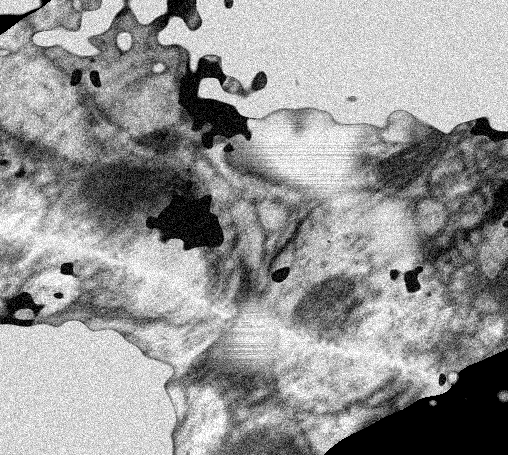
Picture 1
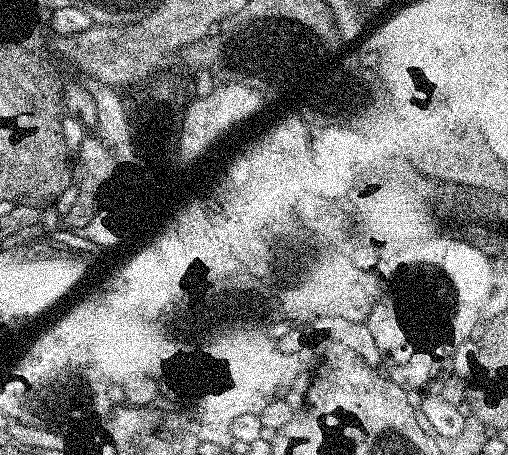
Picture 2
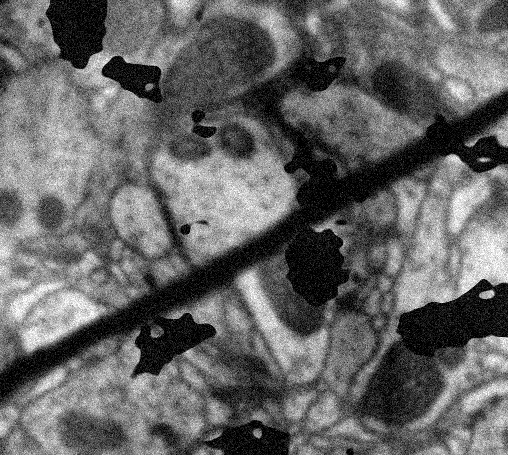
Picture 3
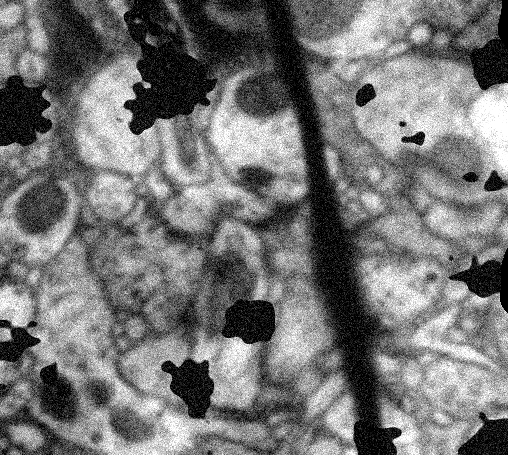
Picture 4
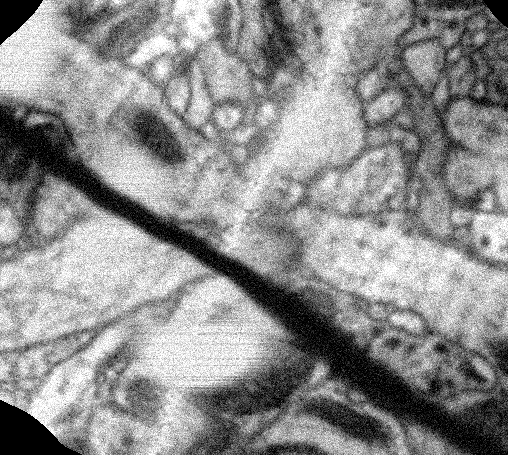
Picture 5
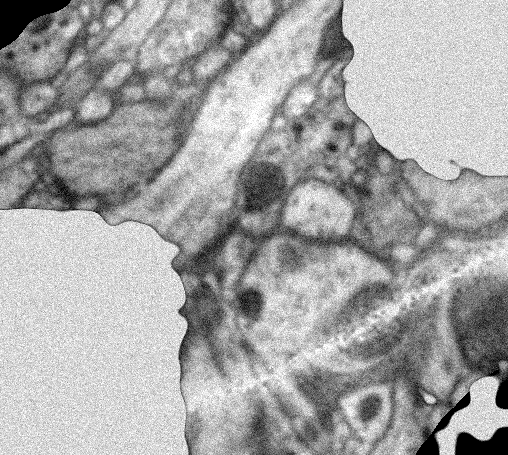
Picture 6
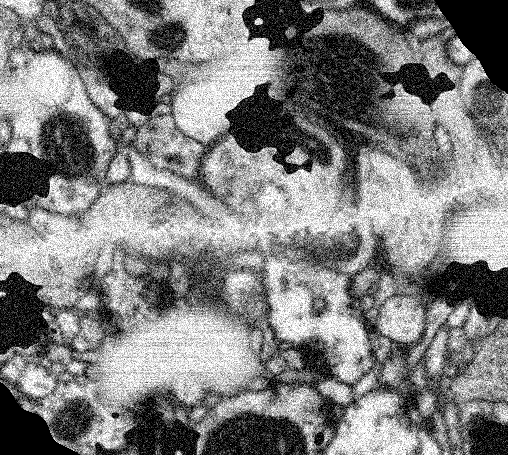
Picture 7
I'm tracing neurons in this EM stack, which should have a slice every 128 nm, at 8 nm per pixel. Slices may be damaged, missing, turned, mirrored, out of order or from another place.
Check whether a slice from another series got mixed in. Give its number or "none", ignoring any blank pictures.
1

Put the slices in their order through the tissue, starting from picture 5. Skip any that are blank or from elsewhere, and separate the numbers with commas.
5, 6, 4, 3, 7, 2

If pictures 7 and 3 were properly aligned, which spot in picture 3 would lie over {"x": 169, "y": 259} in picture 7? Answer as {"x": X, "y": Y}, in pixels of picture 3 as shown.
{"x": 203, "y": 309}

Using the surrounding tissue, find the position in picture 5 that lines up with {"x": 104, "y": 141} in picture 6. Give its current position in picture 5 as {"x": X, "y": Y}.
{"x": 331, "y": 134}

